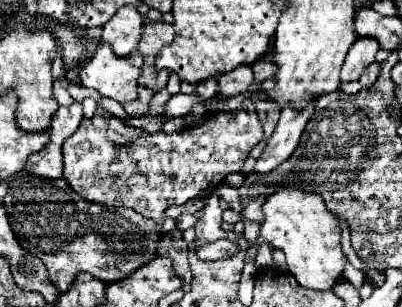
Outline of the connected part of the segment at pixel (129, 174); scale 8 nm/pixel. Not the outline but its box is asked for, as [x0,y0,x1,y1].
[63,99,263,223]

